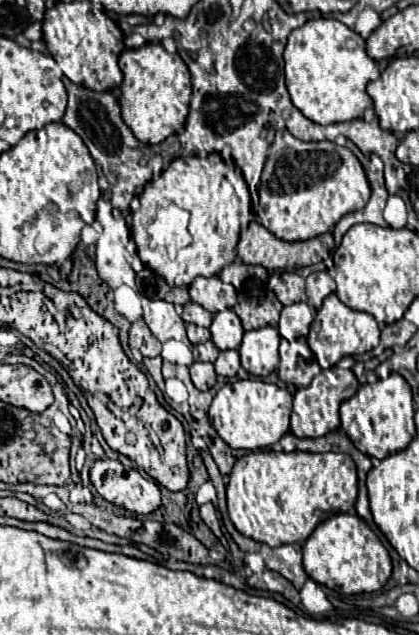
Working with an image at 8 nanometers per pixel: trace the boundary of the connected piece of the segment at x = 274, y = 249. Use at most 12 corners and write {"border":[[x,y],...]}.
{"border":[[261,223],[241,233],[247,265],[295,271],[331,256],[331,232],[283,241]]}

